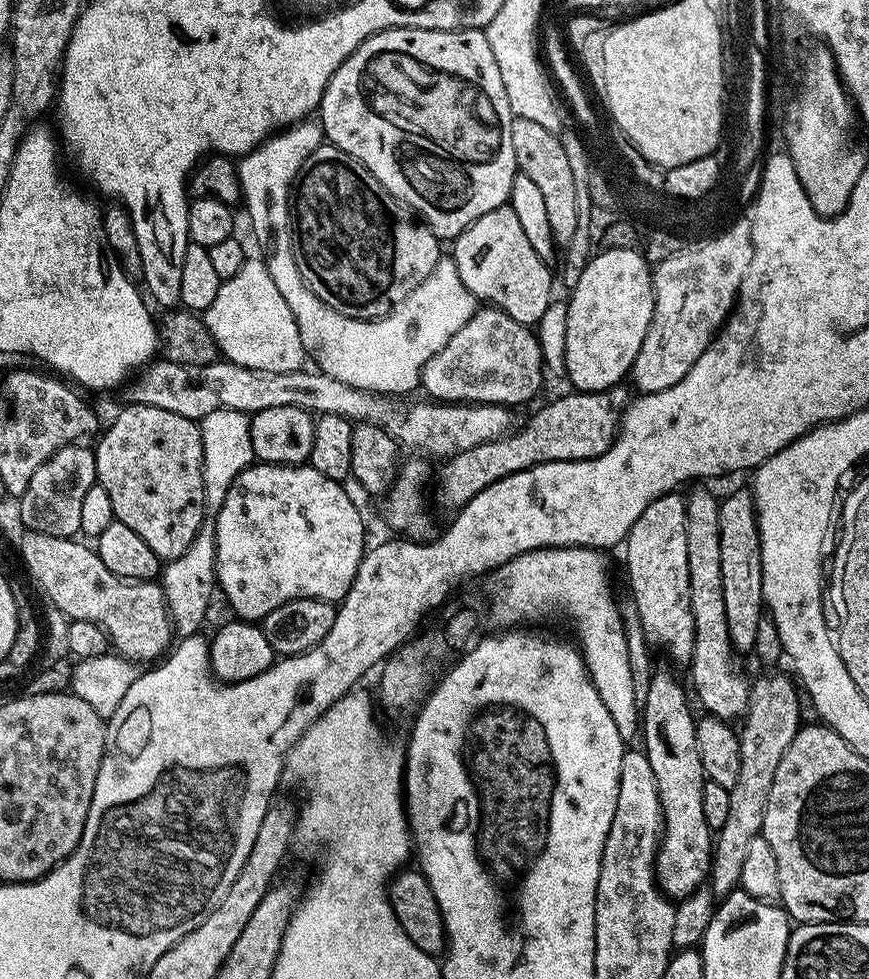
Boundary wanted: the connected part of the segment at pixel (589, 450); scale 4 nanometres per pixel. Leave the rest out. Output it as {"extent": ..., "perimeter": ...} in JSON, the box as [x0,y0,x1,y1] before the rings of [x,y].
{"extent":[436,386,630,514],"perimeter":[[[624,386],[607,388],[601,392],[572,390],[552,399],[556,400],[538,409],[520,429],[517,427],[511,434],[447,457],[436,472],[437,506],[445,508],[449,514],[455,514],[484,487],[516,471],[555,460],[590,462],[606,454],[606,450],[610,450],[616,440],[616,433],[620,431],[620,418],[630,403],[630,395]]]}

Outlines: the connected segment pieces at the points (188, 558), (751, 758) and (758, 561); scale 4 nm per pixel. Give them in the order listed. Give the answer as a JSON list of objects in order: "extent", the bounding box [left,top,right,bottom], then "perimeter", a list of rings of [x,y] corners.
[{"extent":[162,410,254,637],"perimeter":[[[221,410],[214,414],[206,414],[204,419],[199,421],[200,437],[202,438],[202,454],[204,455],[204,473],[202,474],[202,490],[204,491],[204,517],[202,518],[202,526],[198,526],[198,534],[194,534],[194,542],[190,542],[190,546],[186,546],[186,550],[178,558],[167,561],[162,568],[162,587],[164,589],[164,601],[168,604],[168,616],[172,619],[172,630],[177,637],[195,636],[201,631],[200,628],[204,624],[204,619],[208,616],[208,607],[212,604],[212,595],[217,595],[218,585],[216,582],[216,519],[220,513],[222,502],[226,502],[226,494],[230,490],[230,486],[234,482],[234,478],[238,478],[238,474],[242,474],[242,470],[249,468],[254,462],[252,455],[252,447],[250,446],[250,426],[248,425],[249,417],[243,412],[230,412]]]},{"extent":[710,671,802,898],"perimeter":[[[765,671],[765,676],[760,676],[757,680],[755,677],[750,684],[748,710],[742,717],[744,729],[741,727],[738,732],[742,766],[738,766],[738,782],[734,782],[730,790],[730,814],[726,818],[726,826],[719,828],[714,836],[710,887],[716,898],[726,897],[737,891],[749,843],[764,831],[766,802],[770,786],[774,786],[778,762],[782,762],[786,746],[794,742],[794,734],[802,727],[801,693],[798,691],[797,681],[791,675],[783,676],[778,671]]]},{"extent":[720,487,766,653],"perimeter":[[[747,487],[732,492],[720,500],[720,529],[722,530],[722,595],[726,605],[726,630],[730,630],[730,642],[737,653],[751,653],[755,646],[758,622],[766,616],[762,594],[762,554],[760,535],[756,521],[756,501]]]}]

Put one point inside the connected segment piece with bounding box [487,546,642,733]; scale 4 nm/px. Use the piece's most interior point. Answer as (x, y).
(572, 579)

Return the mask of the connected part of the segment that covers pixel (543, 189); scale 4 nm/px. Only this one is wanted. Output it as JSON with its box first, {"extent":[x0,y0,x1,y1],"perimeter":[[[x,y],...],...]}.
{"extent":[510,117,578,246],"perimeter":[[[512,117],[510,122],[510,142],[514,145],[514,158],[519,175],[532,179],[546,202],[550,230],[554,230],[554,238],[557,245],[567,246],[571,244],[574,234],[578,230],[578,193],[574,191],[574,174],[570,171],[570,162],[566,159],[566,150],[562,150],[562,142],[559,135],[538,122],[530,122],[530,118]]]}

